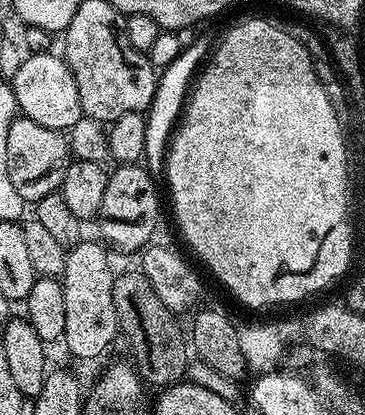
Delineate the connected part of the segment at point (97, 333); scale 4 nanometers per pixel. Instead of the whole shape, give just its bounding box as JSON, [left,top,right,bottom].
[62,239,120,361]

